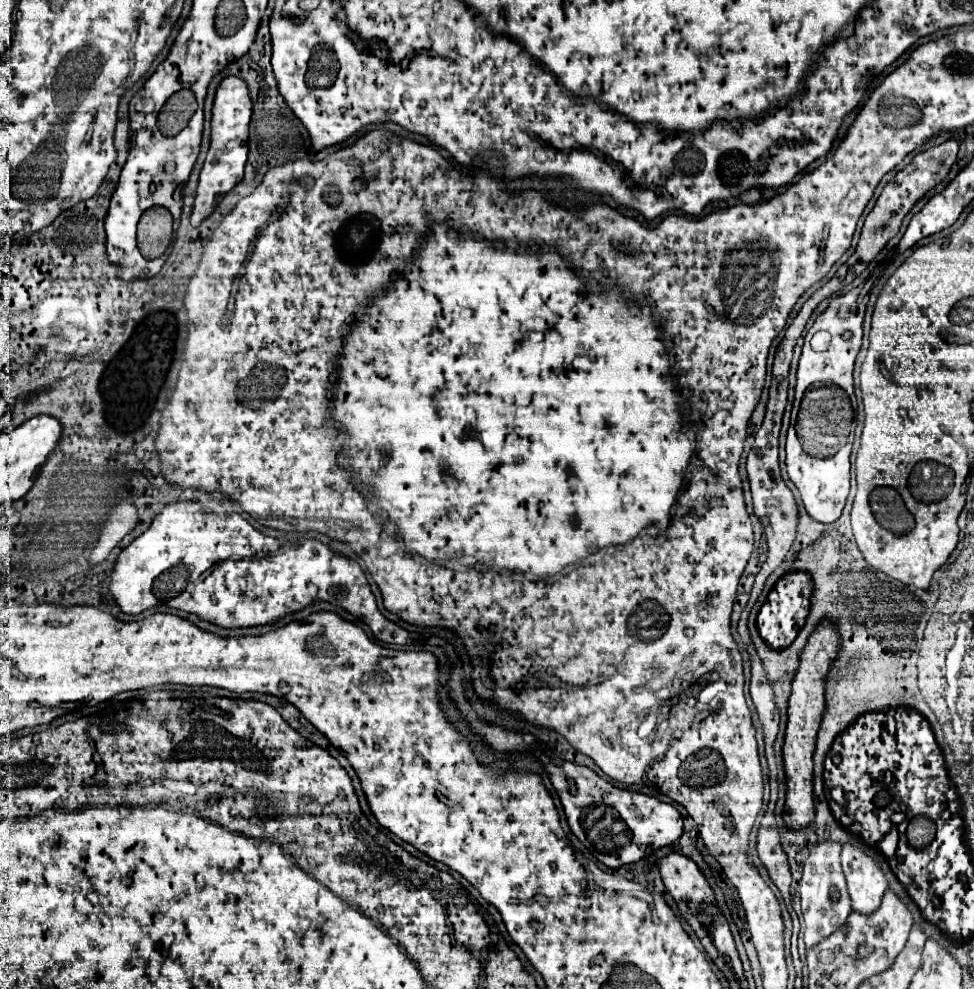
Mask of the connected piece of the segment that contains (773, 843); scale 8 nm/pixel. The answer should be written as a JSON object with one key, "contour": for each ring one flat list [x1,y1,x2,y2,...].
{"contour":[[776,801,768,803,766,815,762,817,762,823,760,823,758,855,760,855,762,863,766,865,770,879,780,889,780,893,784,897,784,903,786,903,794,923,798,923,796,913,794,913,792,903,790,903,790,881,792,881,792,877,790,877,790,867,788,867,786,853,780,845,780,835,778,835,778,827,776,827,776,819,774,819,774,805,776,805]]}

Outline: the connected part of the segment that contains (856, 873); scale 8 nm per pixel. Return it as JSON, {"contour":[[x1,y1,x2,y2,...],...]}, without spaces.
{"contour":[[846,843,842,849,842,869,848,881,852,909,866,915,868,911,876,911,884,891,888,889,880,865,860,847]]}

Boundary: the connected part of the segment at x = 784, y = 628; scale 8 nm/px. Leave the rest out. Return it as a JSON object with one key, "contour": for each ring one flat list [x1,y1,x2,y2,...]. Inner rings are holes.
{"contour":[[790,571,774,585,774,589,768,593,766,603,758,613,758,631,768,645,776,649,784,649,796,639,810,611,812,591,814,591,814,581,806,571]]}

